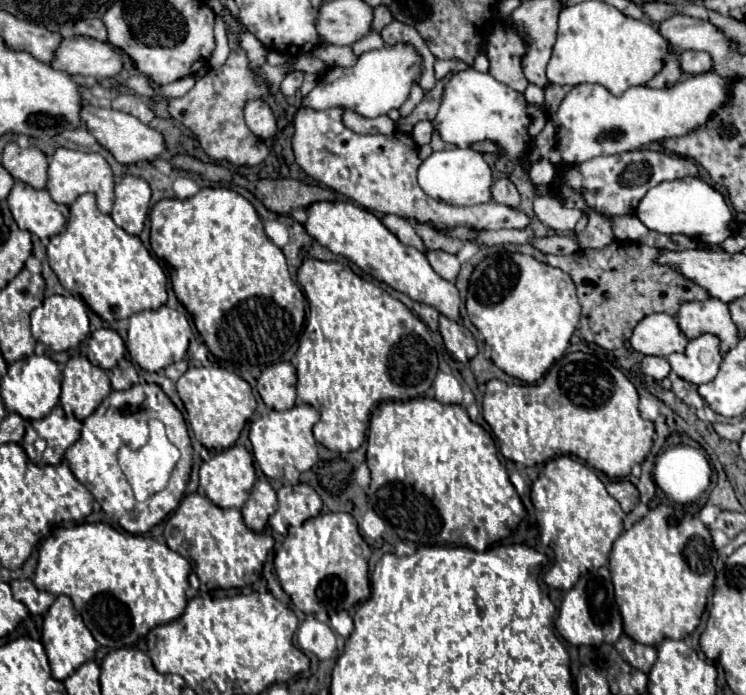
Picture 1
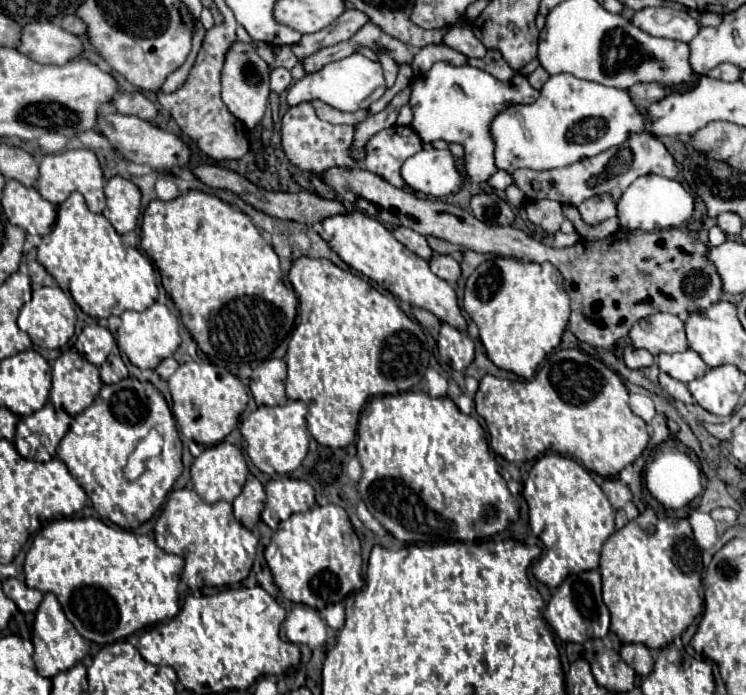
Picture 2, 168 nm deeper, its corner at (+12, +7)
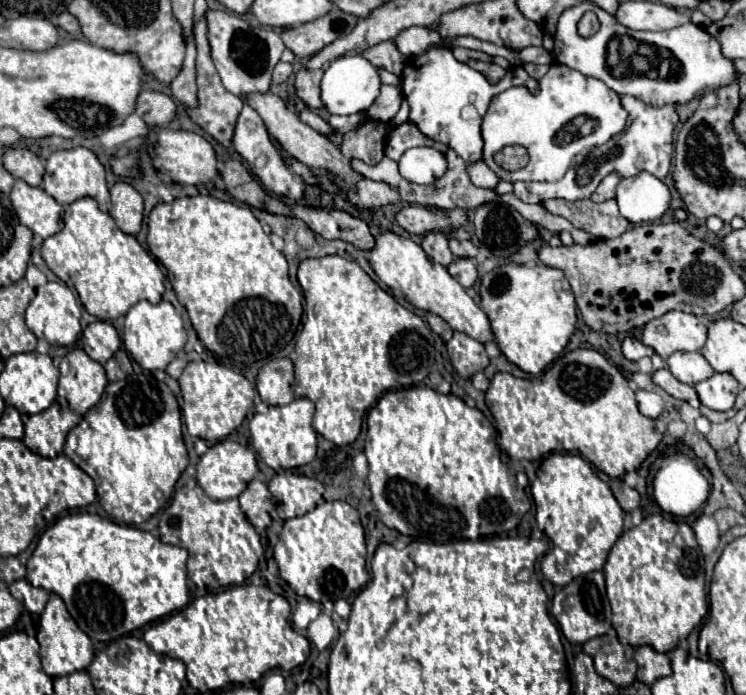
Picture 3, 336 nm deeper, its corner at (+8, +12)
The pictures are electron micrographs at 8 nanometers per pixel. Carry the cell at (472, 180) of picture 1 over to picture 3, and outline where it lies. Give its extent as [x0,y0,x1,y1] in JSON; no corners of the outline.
[398,148,446,184]

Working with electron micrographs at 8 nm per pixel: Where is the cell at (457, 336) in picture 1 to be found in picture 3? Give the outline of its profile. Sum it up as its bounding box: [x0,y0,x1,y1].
[446,332,490,380]

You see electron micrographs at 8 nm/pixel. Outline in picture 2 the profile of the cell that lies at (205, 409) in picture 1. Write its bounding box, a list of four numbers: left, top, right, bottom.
[168,363,248,445]

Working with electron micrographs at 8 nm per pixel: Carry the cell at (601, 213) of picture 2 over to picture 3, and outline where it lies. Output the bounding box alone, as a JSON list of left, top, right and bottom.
[592,172,620,202]

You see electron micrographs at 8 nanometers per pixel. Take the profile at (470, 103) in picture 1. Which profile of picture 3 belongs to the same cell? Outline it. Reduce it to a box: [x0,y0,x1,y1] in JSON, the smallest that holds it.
[402,48,540,162]

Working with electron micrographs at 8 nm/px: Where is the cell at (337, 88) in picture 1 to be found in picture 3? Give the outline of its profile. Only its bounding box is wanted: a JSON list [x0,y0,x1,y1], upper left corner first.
[320,56,380,116]

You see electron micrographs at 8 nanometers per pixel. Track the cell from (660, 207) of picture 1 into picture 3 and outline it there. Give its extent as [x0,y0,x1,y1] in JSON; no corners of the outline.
[616,172,670,222]

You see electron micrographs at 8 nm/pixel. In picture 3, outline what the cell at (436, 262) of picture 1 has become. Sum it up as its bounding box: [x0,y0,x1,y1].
[448,258,478,288]

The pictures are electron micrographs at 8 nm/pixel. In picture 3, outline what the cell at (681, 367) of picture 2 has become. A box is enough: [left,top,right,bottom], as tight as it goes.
[668,352,716,386]

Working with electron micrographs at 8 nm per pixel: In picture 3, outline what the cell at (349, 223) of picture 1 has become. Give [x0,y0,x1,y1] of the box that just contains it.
[370,232,494,344]

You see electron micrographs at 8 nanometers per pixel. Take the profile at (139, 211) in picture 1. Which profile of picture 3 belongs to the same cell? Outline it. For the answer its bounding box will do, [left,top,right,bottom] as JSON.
[110,182,144,234]

